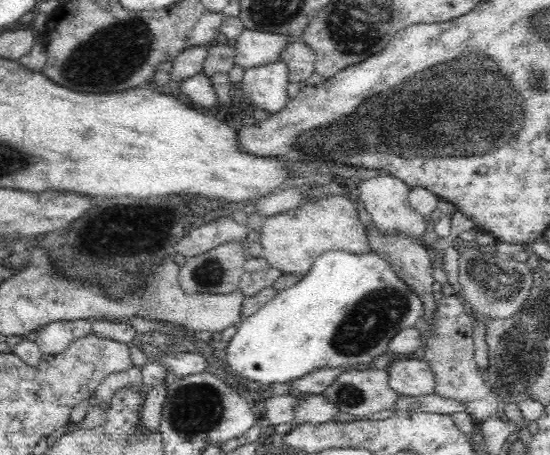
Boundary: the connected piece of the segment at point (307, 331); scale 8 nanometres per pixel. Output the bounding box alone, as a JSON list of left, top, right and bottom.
[224,250,423,388]

